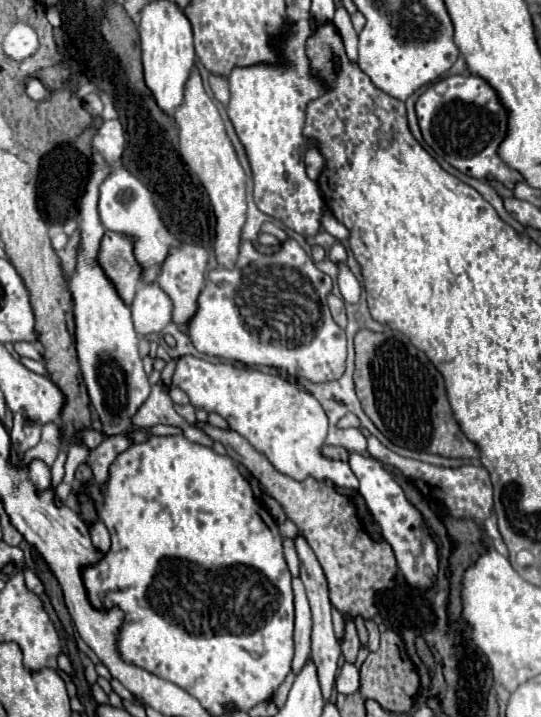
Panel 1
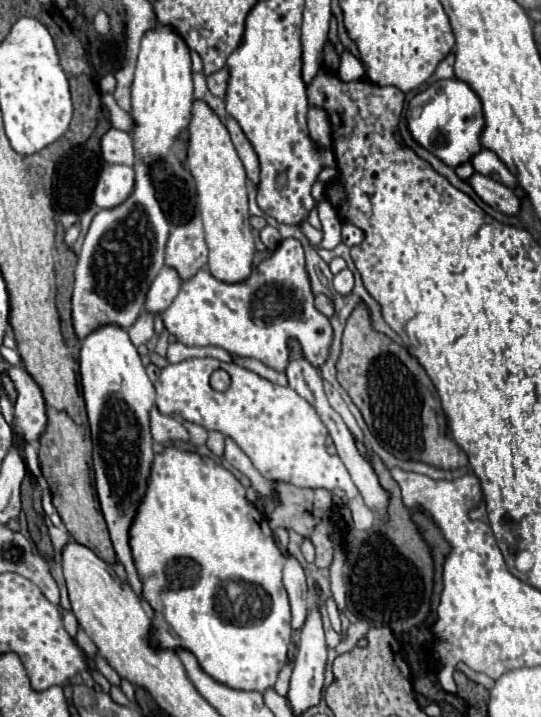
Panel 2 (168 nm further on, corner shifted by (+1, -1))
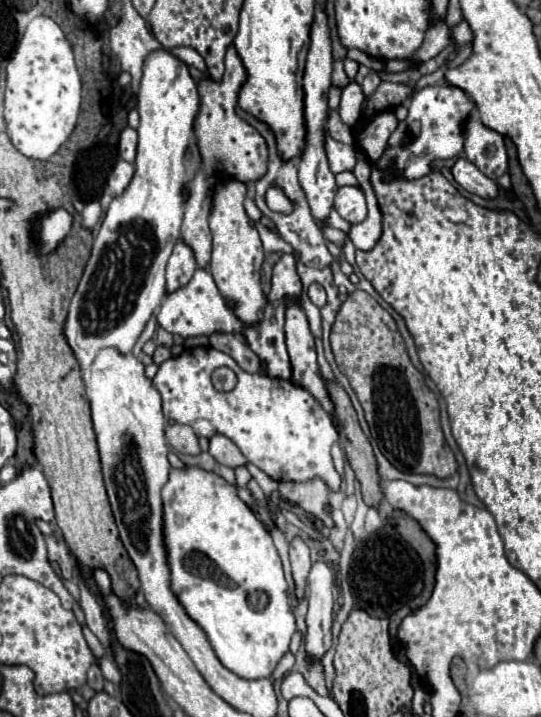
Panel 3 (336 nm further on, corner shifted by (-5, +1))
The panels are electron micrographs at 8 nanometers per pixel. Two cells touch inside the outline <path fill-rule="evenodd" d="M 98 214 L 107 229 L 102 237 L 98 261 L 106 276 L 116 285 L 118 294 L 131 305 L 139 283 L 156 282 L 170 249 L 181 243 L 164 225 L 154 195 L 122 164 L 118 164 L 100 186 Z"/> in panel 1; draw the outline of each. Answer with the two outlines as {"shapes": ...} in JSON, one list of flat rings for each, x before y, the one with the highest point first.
{"shapes":[[[118,164,100,186,98,214,107,231,122,234,131,240,134,258,141,268,141,281,156,282,170,249,179,247,181,243,164,225,154,195,122,164]],[[107,231,102,237,98,261,106,276,116,285,118,294,126,304,131,305,141,283,141,268,134,258,131,240,122,234]]]}

